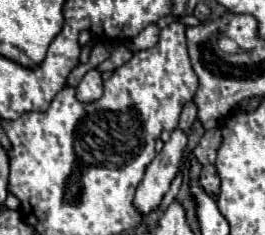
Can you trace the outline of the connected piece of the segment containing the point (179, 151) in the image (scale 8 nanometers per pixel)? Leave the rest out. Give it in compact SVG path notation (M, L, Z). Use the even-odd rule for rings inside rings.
M181 130L171 132L171 140L163 146L161 154L155 156L155 160L147 166L147 172L137 186L133 206L135 210L145 218L149 212L157 210L165 192L169 190L183 156L183 150L187 146L187 136Z

